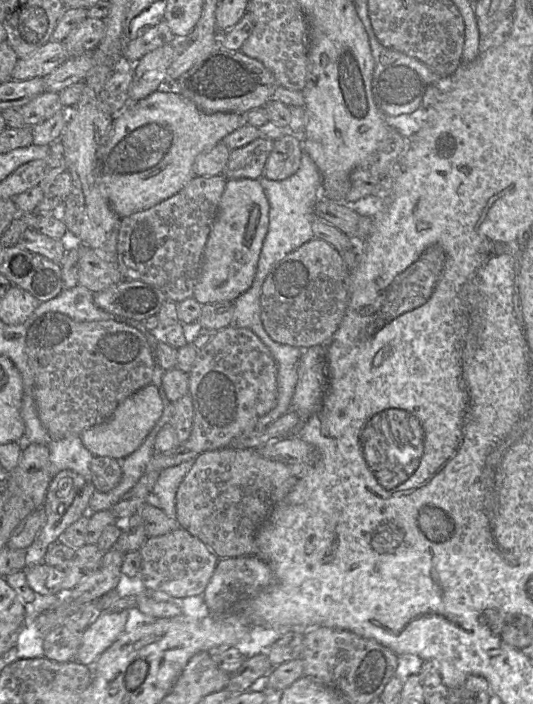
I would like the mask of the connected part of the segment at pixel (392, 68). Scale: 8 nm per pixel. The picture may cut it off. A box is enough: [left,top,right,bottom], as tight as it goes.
[364,24,441,116]

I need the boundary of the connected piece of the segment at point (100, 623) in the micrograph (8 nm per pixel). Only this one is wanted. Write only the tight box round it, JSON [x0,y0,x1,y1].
[75,610,128,666]

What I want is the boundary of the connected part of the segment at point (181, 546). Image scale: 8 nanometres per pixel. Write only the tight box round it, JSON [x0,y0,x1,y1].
[139,527,219,598]

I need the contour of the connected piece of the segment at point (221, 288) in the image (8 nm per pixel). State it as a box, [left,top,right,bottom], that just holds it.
[193,179,269,303]

